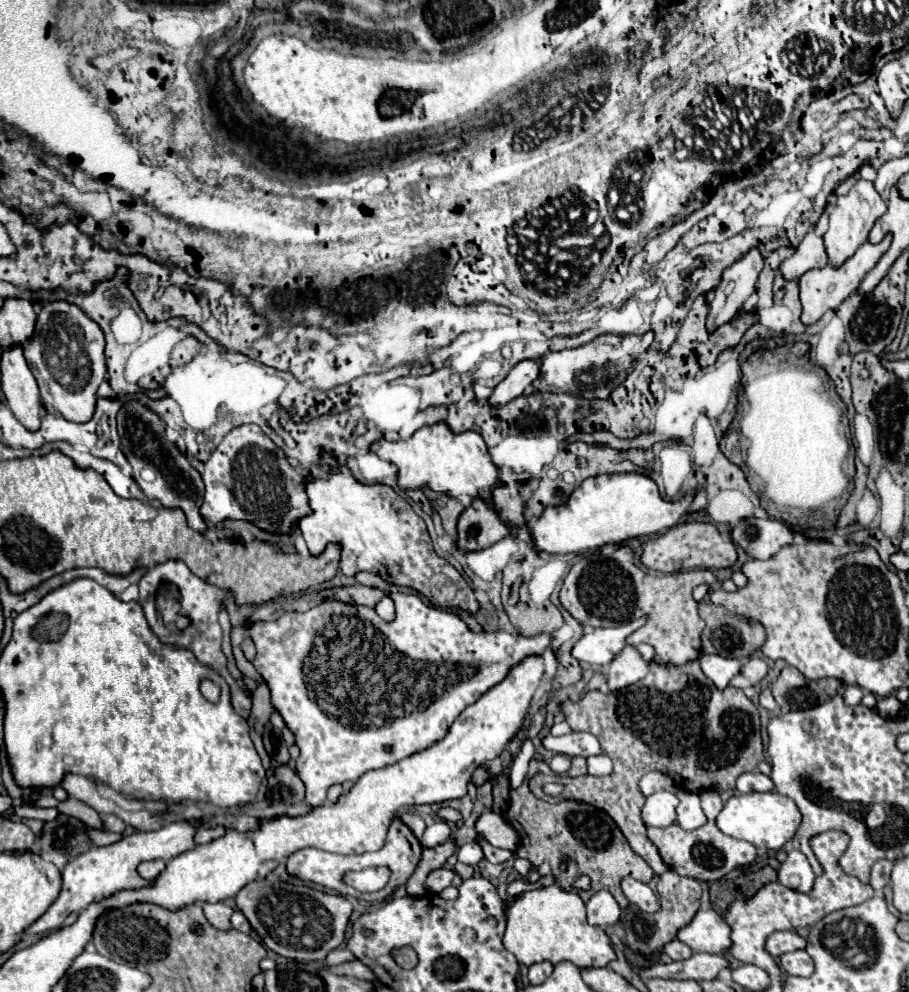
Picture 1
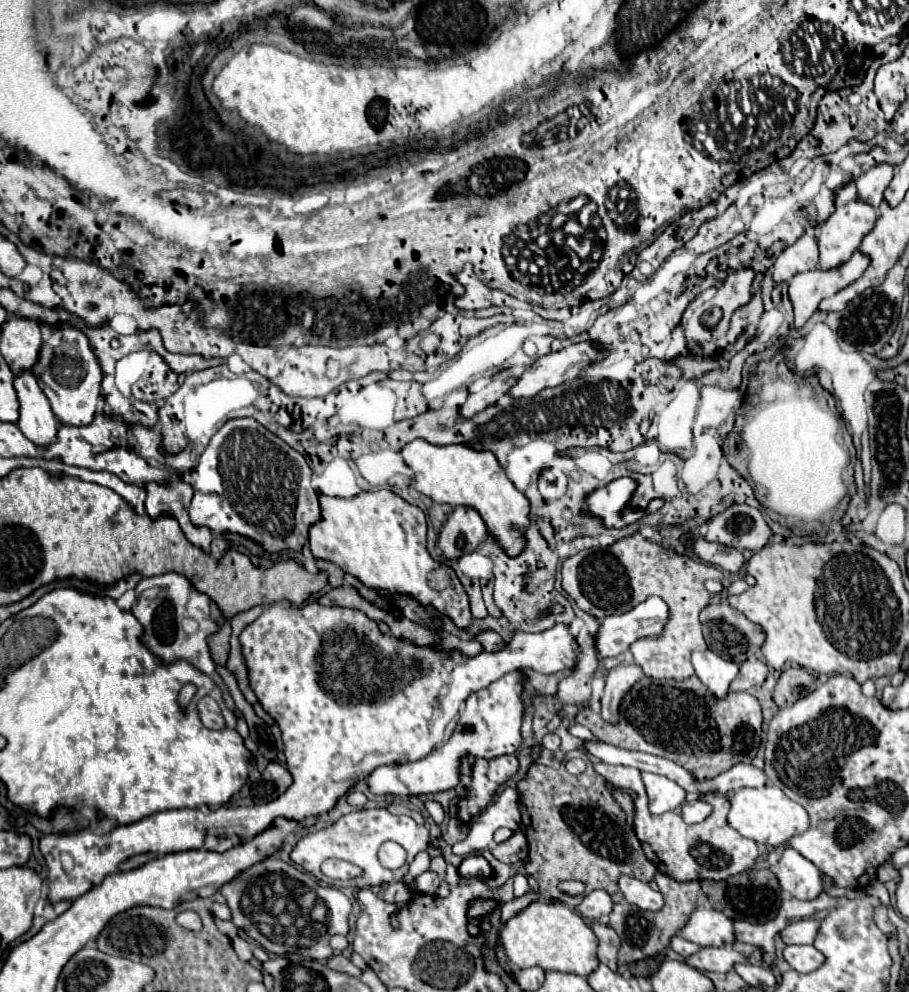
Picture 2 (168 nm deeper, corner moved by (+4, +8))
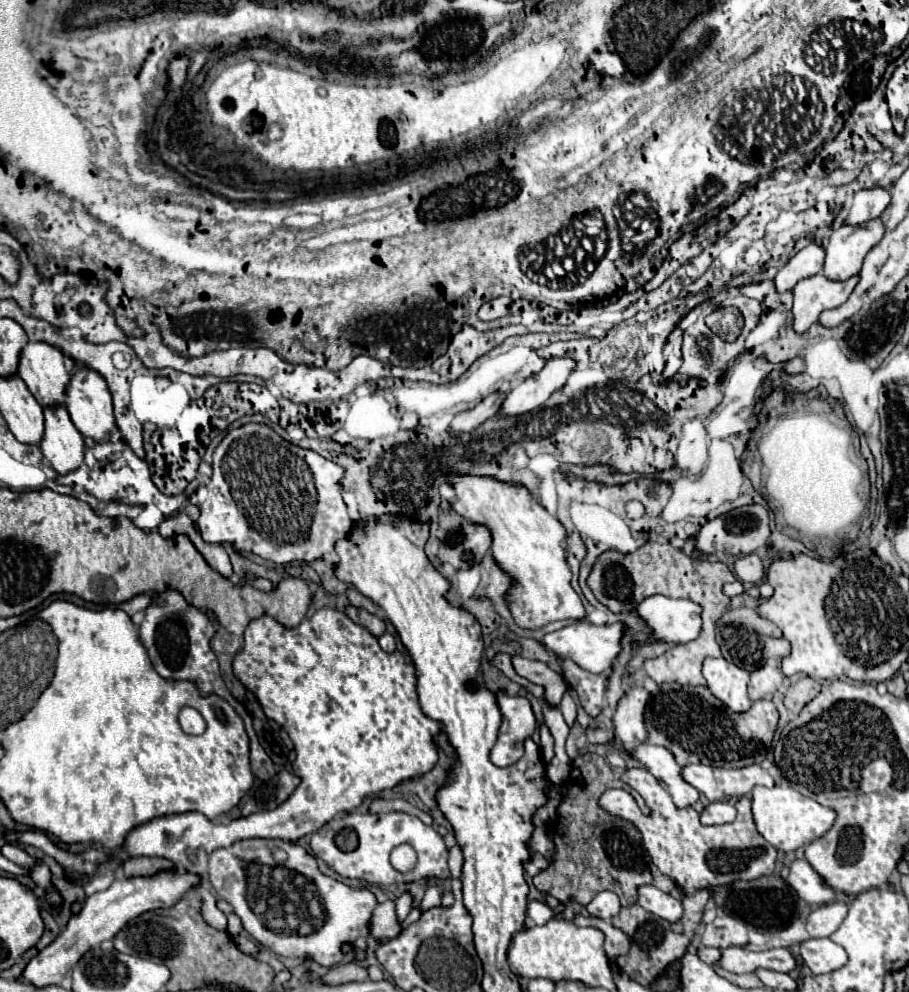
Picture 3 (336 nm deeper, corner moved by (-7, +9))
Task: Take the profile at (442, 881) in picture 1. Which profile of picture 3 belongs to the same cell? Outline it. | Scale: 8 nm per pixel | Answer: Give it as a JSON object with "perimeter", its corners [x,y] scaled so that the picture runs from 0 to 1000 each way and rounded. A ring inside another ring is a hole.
{"perimeter":[[[474,892],[474,894],[470,894],[470,898],[468,898],[468,904],[465,904],[465,908],[463,908],[463,916],[470,918],[470,916],[481,914],[481,912],[485,912],[485,898],[483,898],[483,894]]]}

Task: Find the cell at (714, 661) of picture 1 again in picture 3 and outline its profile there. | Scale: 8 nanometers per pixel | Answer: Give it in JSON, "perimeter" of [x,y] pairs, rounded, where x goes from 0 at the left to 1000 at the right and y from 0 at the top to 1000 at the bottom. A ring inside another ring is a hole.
{"perimeter":[[[778,662],[773,666],[773,682],[778,684],[782,699],[800,713],[806,717],[822,717],[826,705],[822,703],[824,678],[820,674],[813,674],[795,662]]]}

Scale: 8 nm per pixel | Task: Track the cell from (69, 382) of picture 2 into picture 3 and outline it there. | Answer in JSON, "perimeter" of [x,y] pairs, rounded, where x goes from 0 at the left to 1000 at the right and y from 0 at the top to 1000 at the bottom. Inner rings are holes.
{"perimeter":[[[89,366],[80,368],[80,378],[78,384],[72,392],[72,412],[78,418],[78,424],[83,430],[98,443],[111,445],[118,441],[118,434],[127,428],[124,422],[124,408],[122,408],[122,396],[118,392],[118,386],[109,374],[94,372]]]}

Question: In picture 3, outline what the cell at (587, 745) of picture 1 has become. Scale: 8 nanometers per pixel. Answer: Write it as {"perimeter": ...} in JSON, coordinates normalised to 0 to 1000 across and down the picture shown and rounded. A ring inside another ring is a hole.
{"perimeter":[[[754,771],[749,783],[773,799],[780,807],[795,807],[802,803],[817,803],[831,791],[848,793],[850,783],[835,771],[815,775],[789,775],[778,771]]]}

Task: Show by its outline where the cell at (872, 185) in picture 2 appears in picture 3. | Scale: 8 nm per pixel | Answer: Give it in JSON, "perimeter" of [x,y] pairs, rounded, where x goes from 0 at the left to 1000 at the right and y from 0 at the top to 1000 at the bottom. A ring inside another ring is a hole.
{"perimeter":[[[956,189],[956,191],[947,191],[941,195],[941,201],[938,201],[938,209],[934,213],[934,219],[930,225],[936,225],[936,227],[947,227],[956,221],[963,221],[967,219],[976,207],[980,203],[980,197],[974,189]]]}

